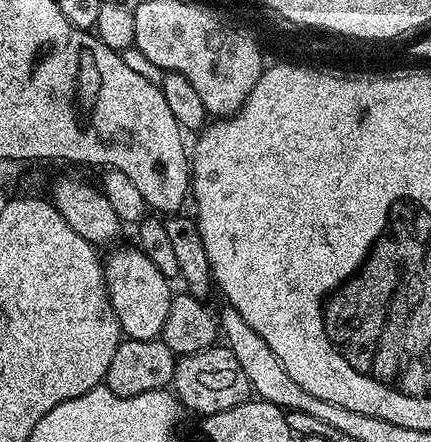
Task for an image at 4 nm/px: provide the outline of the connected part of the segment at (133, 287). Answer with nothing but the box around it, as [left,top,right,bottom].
[103,246,174,339]

